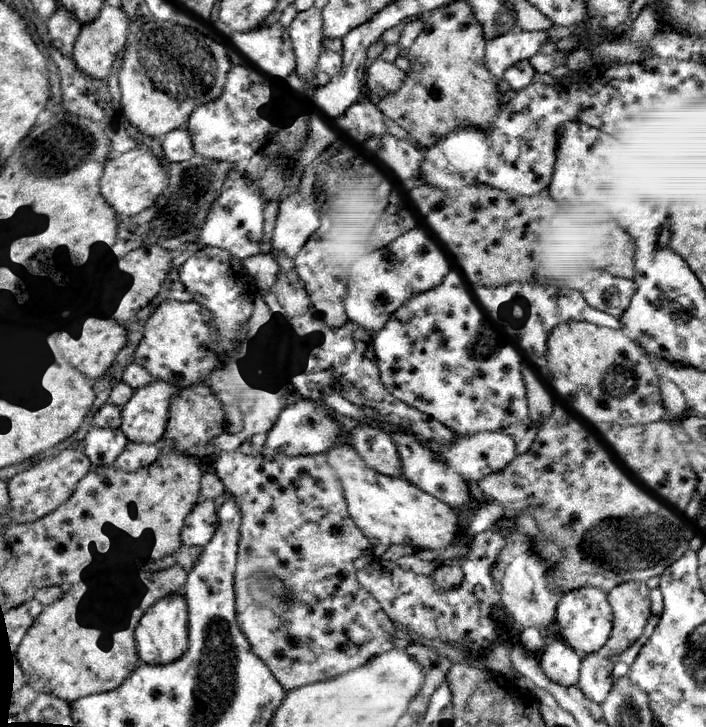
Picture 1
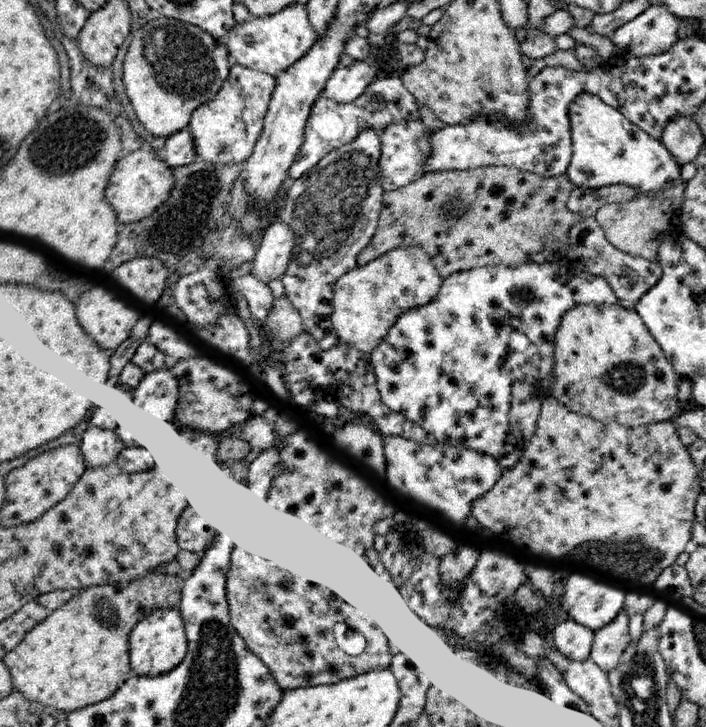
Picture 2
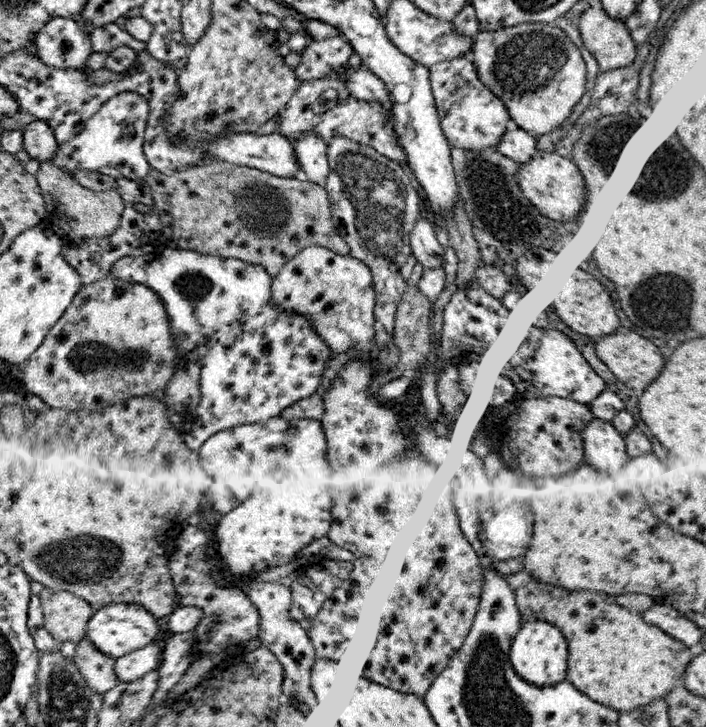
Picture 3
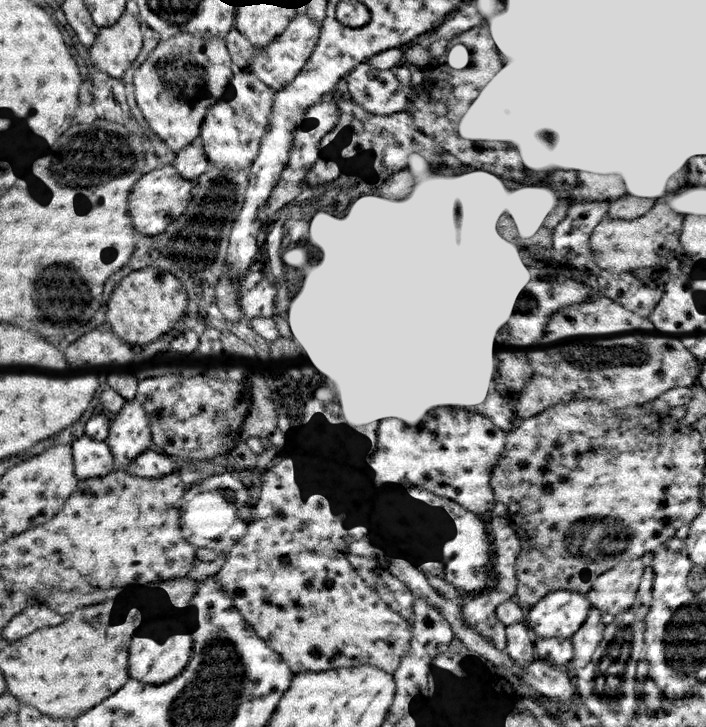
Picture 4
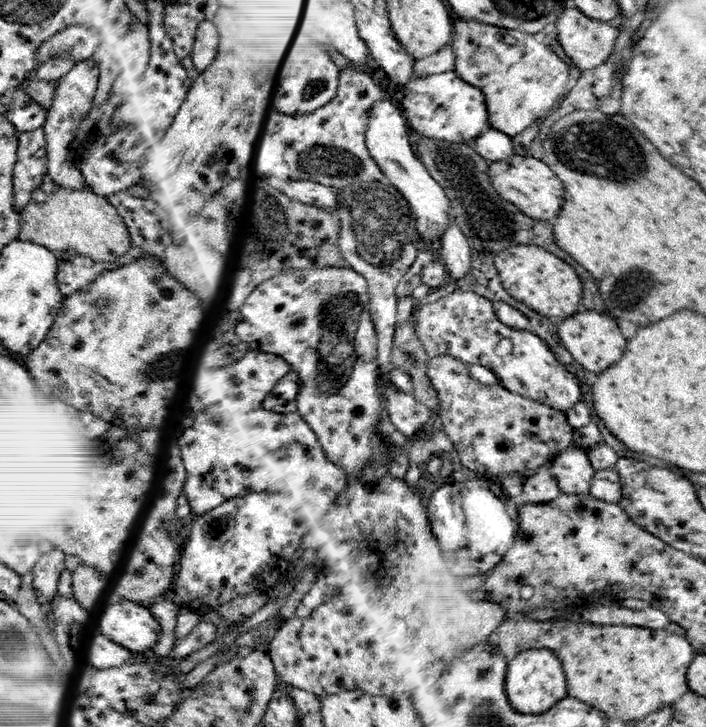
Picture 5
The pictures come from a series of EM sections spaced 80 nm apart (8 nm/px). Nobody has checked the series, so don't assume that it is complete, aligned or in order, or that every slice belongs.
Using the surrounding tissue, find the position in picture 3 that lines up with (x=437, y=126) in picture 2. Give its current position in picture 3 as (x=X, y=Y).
(x=273, y=128)

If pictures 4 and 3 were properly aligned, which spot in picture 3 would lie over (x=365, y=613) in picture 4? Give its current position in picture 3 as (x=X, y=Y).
(x=343, y=616)

